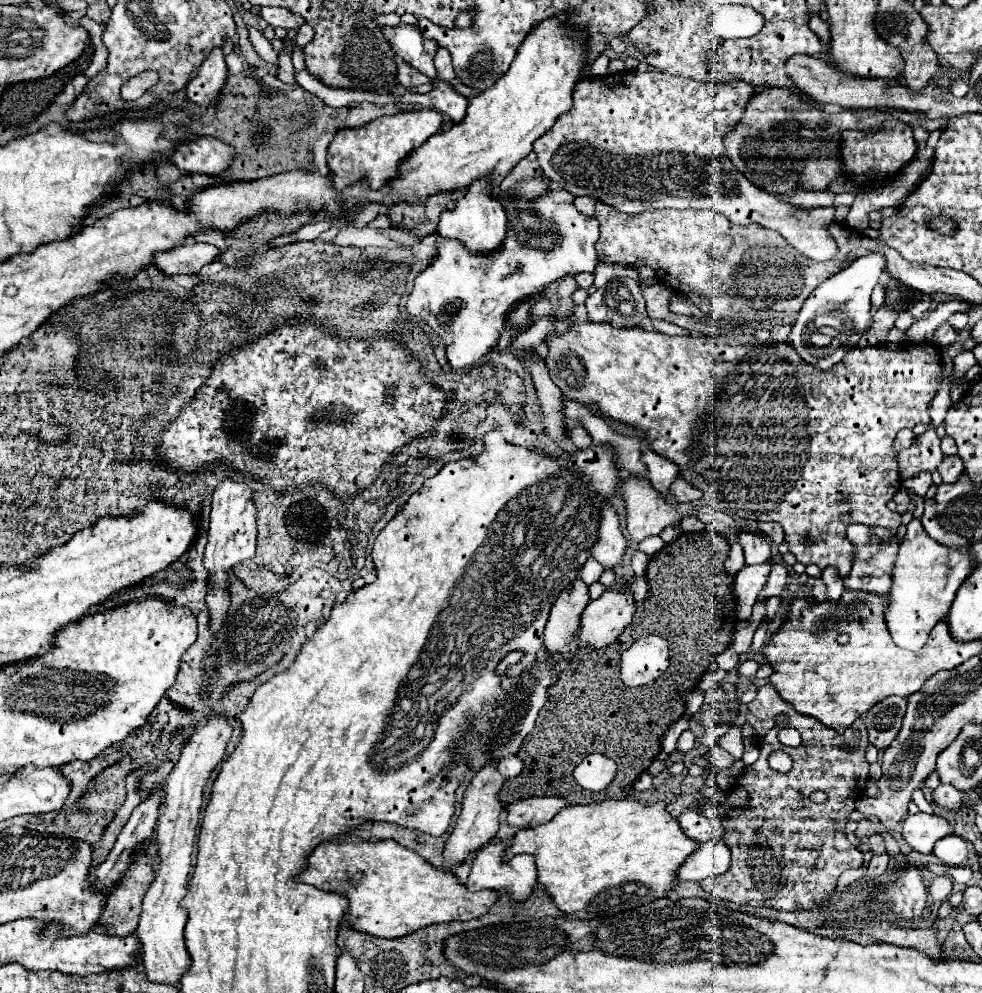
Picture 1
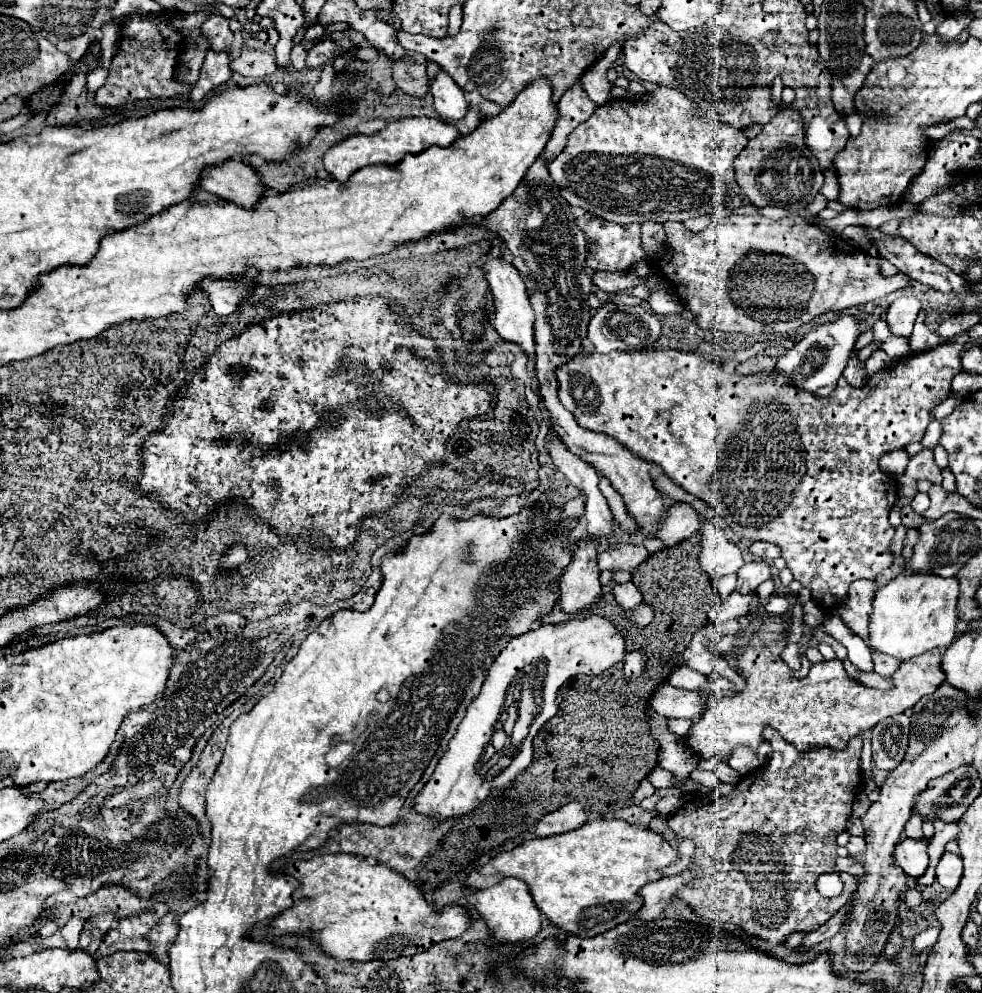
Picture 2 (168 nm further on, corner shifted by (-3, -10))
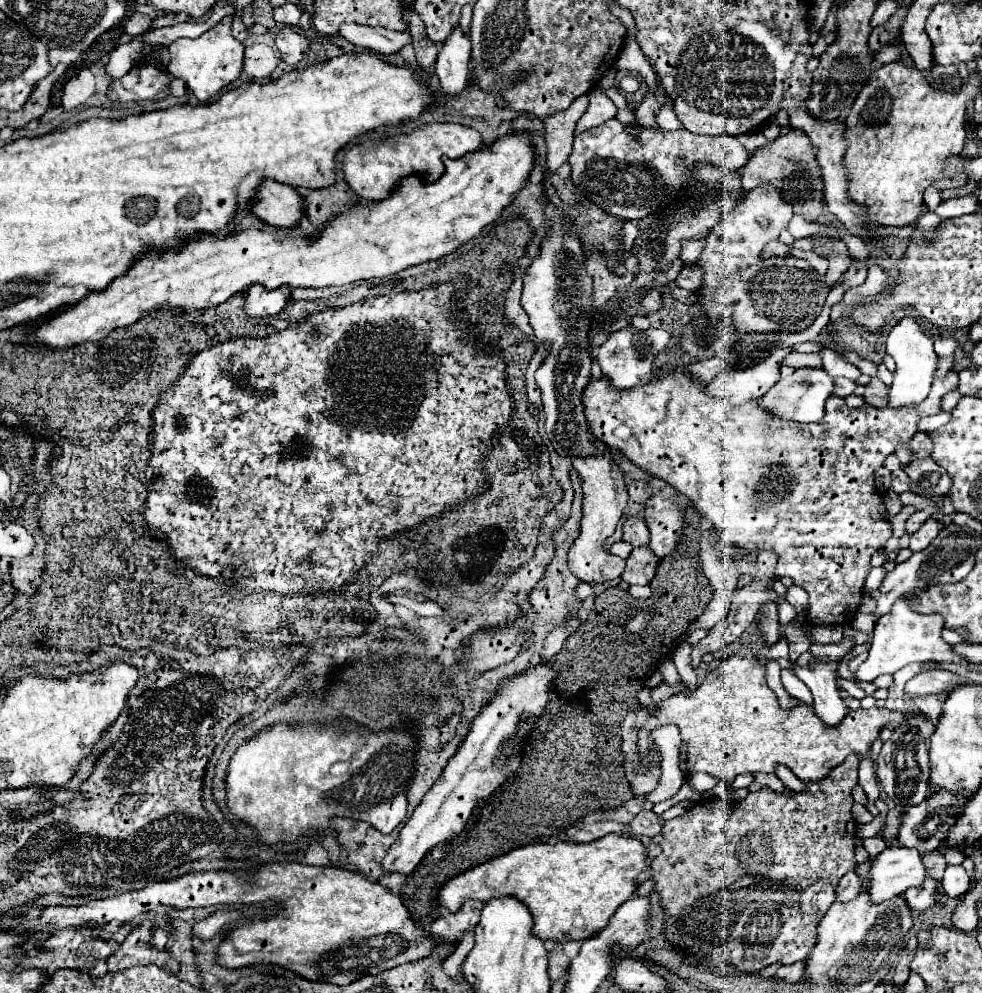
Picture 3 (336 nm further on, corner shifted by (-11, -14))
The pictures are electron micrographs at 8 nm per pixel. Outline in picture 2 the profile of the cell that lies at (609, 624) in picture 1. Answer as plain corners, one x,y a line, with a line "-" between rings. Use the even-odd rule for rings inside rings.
587,616
583,620
571,618
561,624
543,624
519,638
511,638
489,668
481,694
469,704
457,734
451,738
445,756
439,760
431,780
415,798
415,810
425,816
449,818
475,810
493,788
505,788
521,770
533,760
533,738
557,712
557,690
577,674
597,676
621,662
625,656
625,640
621,630
603,616

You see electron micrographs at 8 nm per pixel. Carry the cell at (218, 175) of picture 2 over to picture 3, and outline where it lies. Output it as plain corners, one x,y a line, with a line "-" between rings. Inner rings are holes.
265,180
251,212
275,228
291,228
305,216
305,198
293,186

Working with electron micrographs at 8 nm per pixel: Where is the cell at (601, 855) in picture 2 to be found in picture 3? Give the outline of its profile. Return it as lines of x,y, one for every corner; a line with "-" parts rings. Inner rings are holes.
607,834
589,844
527,844
451,878
439,888
437,900
449,912
457,912
467,900
485,904
499,896
513,896
529,908
537,938
553,942
587,940
599,934
615,910
633,896
635,878
645,868
645,860
645,846
637,838
617,834

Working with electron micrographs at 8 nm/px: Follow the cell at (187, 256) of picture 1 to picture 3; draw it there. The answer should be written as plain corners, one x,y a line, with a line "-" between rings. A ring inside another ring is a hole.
251,286
245,294
245,314
247,316
273,316
279,314
291,296
289,286
277,290
265,290
263,286

